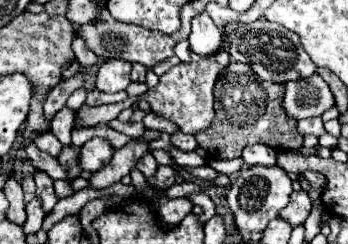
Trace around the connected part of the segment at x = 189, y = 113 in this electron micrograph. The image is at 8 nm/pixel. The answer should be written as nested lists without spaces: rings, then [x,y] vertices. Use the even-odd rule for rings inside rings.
[[[223,42],[223,46],[211,54],[211,56],[199,56],[191,52],[191,62],[179,62],[169,72],[159,76],[159,84],[155,88],[149,88],[145,92],[147,102],[151,104],[151,110],[179,126],[185,134],[197,134],[201,130],[207,130],[213,122],[211,106],[213,106],[213,86],[219,80],[221,72],[229,66],[229,44]]]

